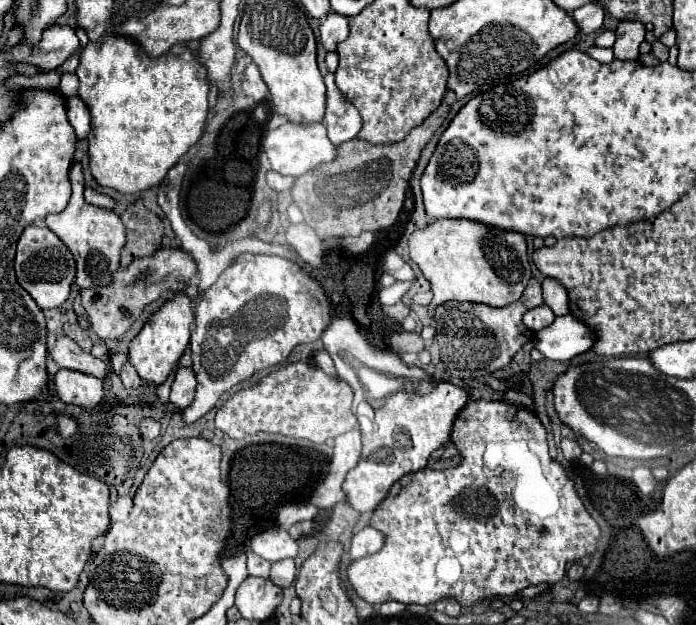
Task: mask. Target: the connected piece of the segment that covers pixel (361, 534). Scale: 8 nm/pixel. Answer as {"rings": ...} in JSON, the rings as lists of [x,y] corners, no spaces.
{"rings":[[[364,527],[362,531],[358,531],[352,537],[352,545],[350,545],[350,557],[352,559],[360,559],[366,555],[376,553],[380,547],[384,545],[384,535],[380,535],[380,531],[372,529],[372,527]]]}

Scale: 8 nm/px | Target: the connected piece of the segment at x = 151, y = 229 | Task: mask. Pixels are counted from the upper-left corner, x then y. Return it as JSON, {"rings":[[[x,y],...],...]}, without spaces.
{"rings":[[[140,201],[130,205],[122,213],[122,223],[126,227],[126,245],[122,251],[122,267],[128,267],[138,257],[154,255],[162,249],[164,229],[160,219],[150,213]]]}

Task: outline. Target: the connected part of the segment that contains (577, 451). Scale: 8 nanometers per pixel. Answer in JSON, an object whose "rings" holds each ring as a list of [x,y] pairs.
{"rings":[[[572,440],[561,441],[561,449],[564,457],[569,461],[577,461],[583,453],[577,442]]]}

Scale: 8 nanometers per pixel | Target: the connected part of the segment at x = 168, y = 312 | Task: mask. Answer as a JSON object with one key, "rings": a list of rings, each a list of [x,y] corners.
{"rings":[[[174,295],[164,307],[160,307],[142,327],[142,331],[132,339],[128,349],[128,359],[138,371],[140,379],[152,385],[162,385],[170,371],[176,367],[176,361],[182,357],[184,349],[190,343],[190,329],[194,323],[192,299],[186,295]]]}

